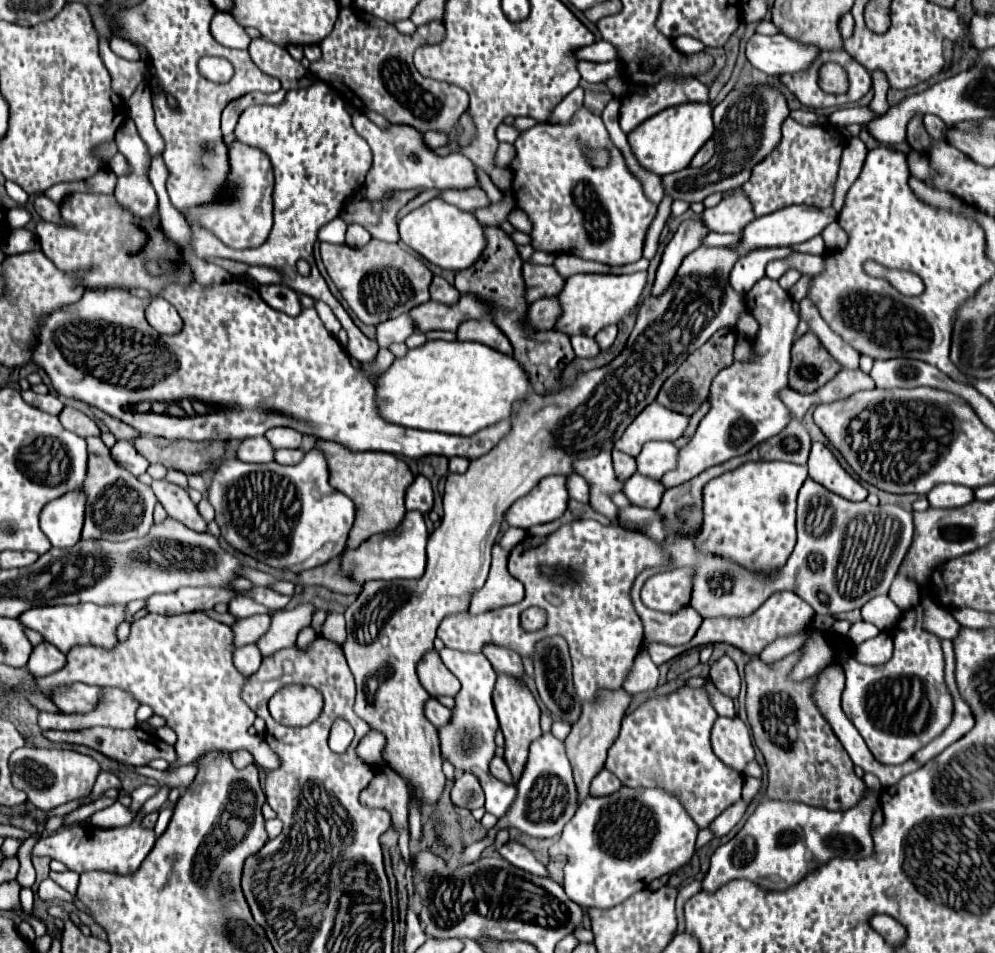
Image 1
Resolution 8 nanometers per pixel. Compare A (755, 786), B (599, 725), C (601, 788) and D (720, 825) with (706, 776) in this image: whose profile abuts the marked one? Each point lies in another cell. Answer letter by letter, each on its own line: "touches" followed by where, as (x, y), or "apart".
A: touches (742, 786)
B: touches (612, 741)
C: touches (614, 776)
D: touches (723, 810)

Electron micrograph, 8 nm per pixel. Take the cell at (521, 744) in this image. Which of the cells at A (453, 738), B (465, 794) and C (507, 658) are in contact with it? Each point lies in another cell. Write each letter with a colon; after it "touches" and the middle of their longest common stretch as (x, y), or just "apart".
A: touches (493, 704)
B: apart
C: touches (510, 676)

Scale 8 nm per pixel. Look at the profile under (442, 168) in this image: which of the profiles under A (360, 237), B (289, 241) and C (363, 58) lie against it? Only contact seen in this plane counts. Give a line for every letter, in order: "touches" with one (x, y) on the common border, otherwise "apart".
A: apart
B: touches (368, 146)
C: touches (409, 127)

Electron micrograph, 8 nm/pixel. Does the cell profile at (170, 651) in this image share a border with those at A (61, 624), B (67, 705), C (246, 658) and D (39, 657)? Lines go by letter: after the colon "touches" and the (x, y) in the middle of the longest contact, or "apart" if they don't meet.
A: touches (94, 646)
B: touches (75, 683)
C: touches (235, 666)
D: touches (52, 673)

